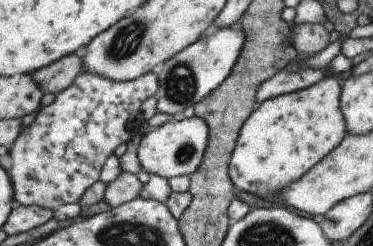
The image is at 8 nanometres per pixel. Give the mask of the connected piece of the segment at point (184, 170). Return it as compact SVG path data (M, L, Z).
M195 114L181 121L170 120L160 126L148 128L140 141L137 157L147 173L163 179L191 176L202 166L204 149L207 147L207 123Z

